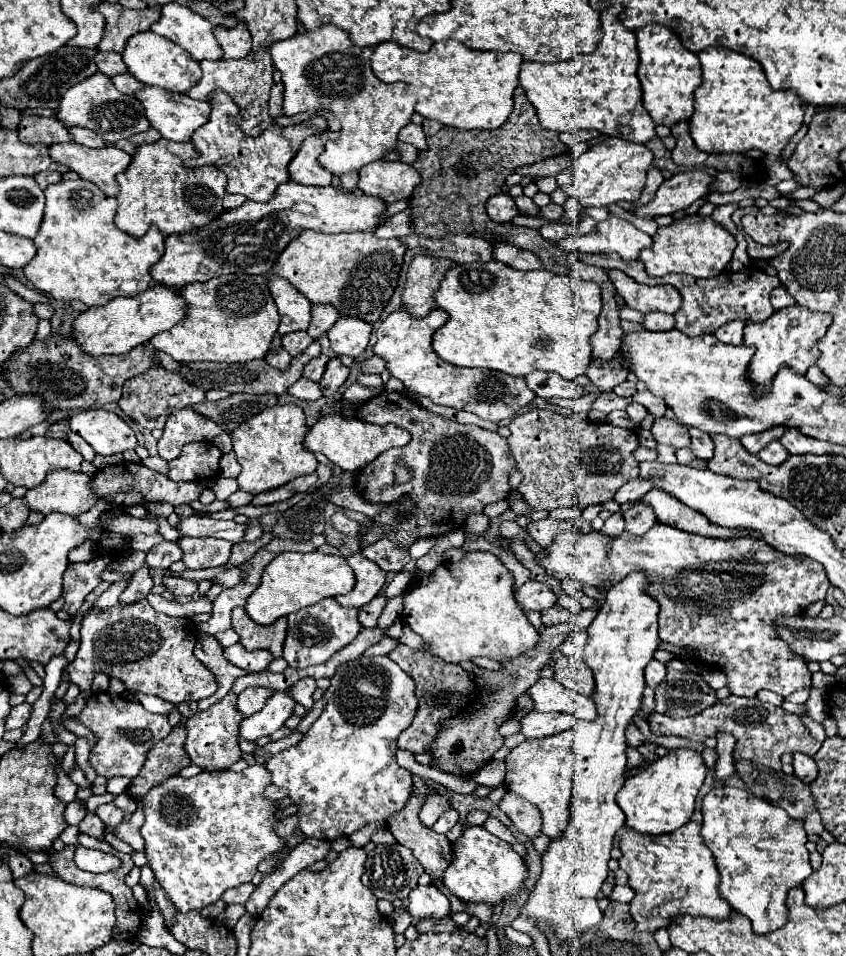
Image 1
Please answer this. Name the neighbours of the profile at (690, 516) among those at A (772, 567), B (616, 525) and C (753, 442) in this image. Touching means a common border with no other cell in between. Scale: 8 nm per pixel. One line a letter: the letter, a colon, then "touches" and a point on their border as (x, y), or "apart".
A: touches (702, 534)
B: apart
C: apart

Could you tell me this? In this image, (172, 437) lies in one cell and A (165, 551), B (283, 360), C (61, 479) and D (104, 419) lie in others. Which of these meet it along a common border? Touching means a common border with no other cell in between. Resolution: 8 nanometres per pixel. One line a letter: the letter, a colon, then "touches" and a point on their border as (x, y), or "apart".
A: apart
B: apart
C: apart
D: apart

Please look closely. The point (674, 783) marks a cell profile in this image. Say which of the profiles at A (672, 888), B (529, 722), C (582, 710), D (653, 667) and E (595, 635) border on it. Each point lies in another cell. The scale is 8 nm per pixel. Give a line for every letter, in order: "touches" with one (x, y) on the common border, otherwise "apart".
A: touches (659, 834)
B: apart
C: apart
D: apart
E: touches (619, 805)

